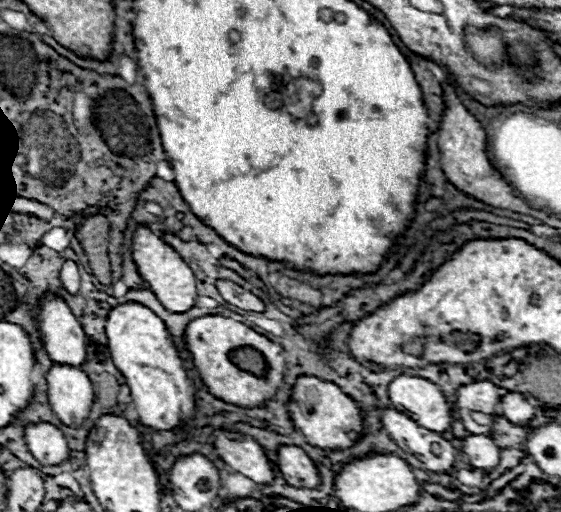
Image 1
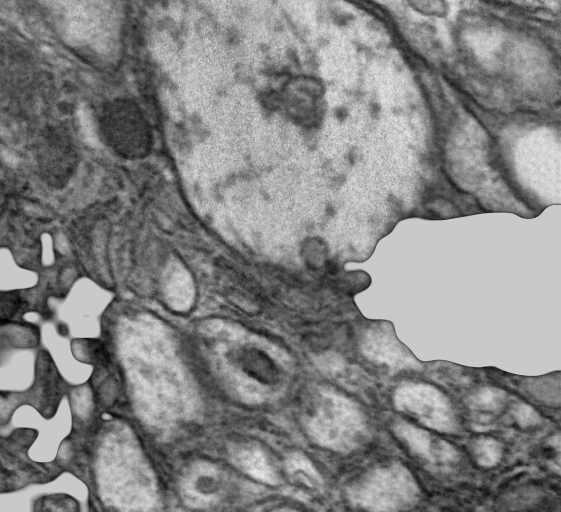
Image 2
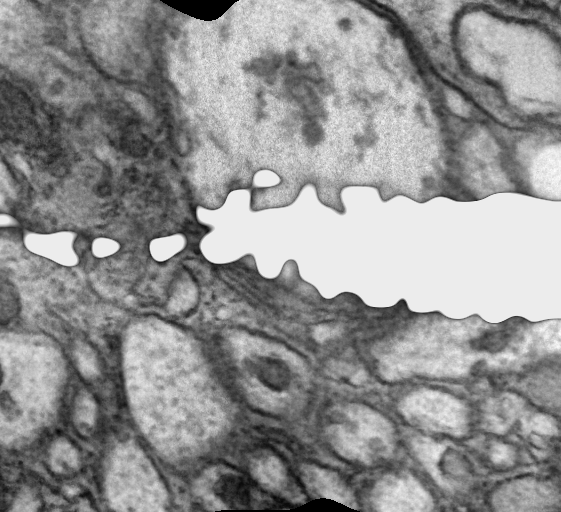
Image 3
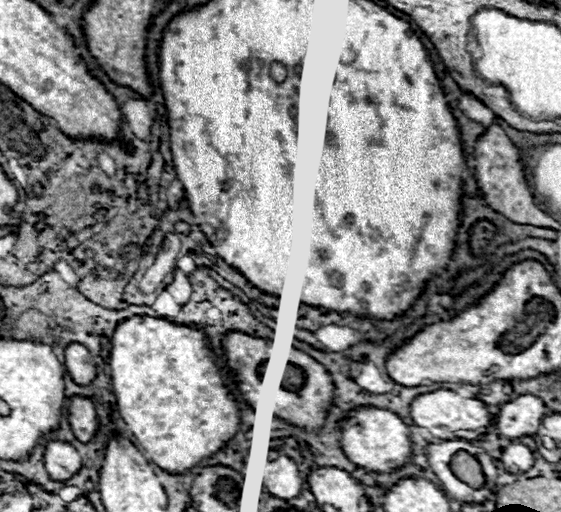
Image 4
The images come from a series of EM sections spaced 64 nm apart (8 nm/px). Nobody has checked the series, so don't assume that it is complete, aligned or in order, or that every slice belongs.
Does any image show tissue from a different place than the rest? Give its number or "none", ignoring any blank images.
none

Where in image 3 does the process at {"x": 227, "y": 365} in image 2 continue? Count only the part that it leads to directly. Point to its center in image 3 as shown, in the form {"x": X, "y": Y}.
{"x": 243, "y": 351}

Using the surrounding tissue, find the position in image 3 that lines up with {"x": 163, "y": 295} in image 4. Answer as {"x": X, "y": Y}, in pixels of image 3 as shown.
{"x": 173, "y": 296}

